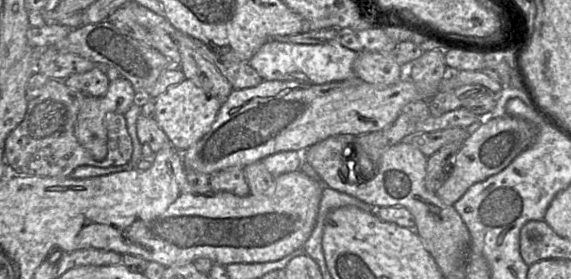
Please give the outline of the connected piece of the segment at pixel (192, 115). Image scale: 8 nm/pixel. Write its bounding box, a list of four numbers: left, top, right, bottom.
[154,78,222,153]

